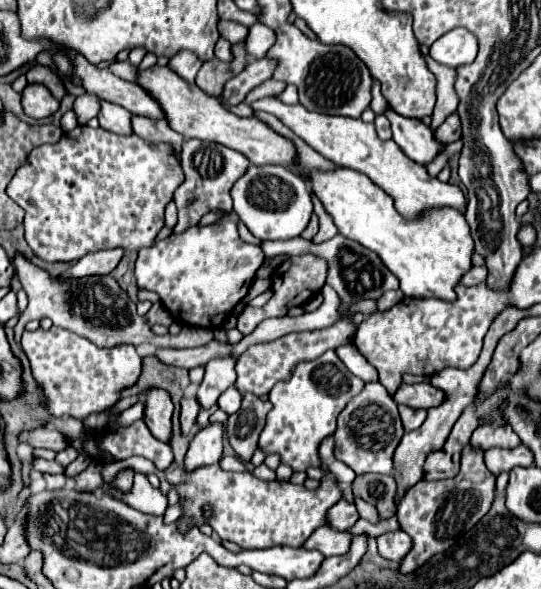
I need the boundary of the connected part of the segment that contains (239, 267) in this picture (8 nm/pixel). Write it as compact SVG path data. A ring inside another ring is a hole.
M222 218L210 226L192 226L182 234L172 234L152 248L138 252L136 280L140 288L152 290L182 324L216 328L246 296L256 270L264 264L264 252L246 244L238 236L236 222Z

